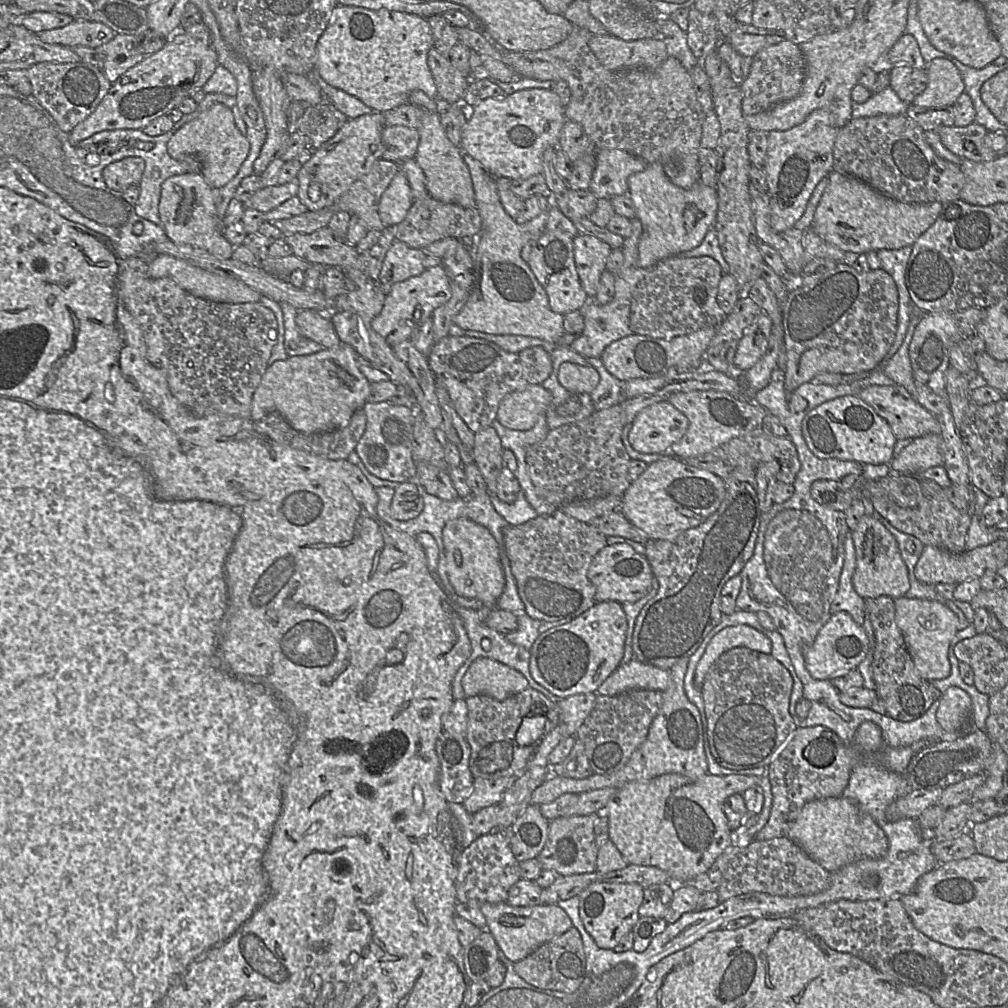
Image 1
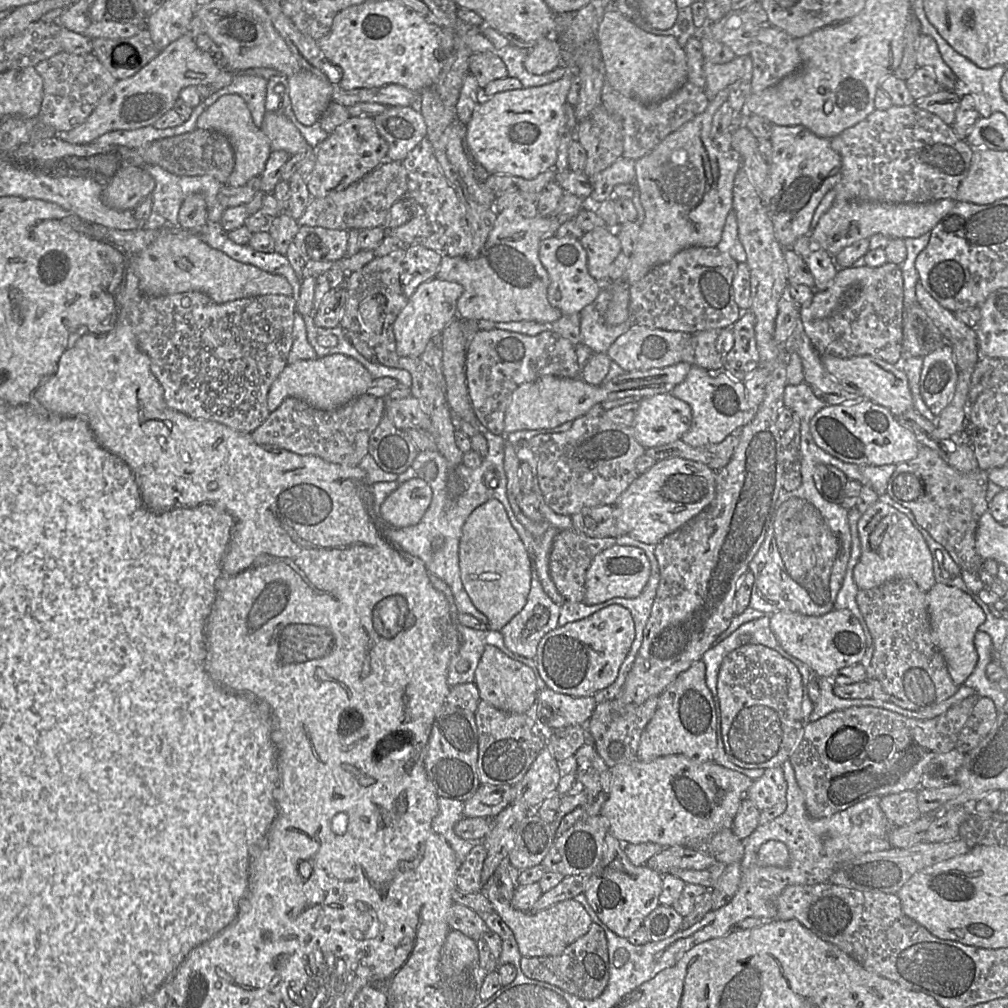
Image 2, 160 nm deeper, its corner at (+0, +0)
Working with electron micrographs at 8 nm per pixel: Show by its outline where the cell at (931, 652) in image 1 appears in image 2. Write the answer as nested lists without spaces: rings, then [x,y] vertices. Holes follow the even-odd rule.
[[[937,583],[926,592],[926,598],[932,642],[943,655],[953,682],[961,686],[977,665],[974,637],[986,614],[969,593],[953,586]]]

